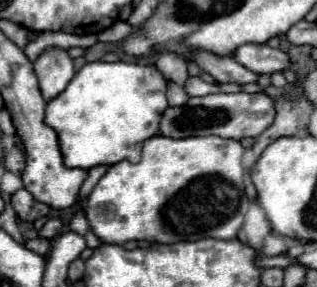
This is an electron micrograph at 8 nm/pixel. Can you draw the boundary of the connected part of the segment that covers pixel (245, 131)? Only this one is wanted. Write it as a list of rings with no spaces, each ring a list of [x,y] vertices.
[[[215,93],[205,97],[191,97],[181,107],[169,107],[163,113],[159,133],[165,137],[217,135],[217,137],[259,137],[275,121],[275,101],[267,93]]]

